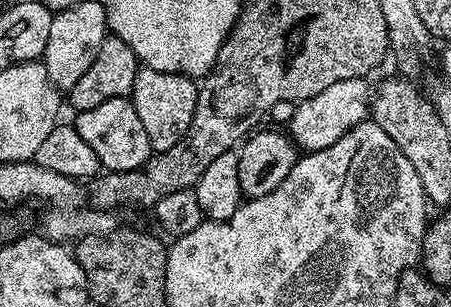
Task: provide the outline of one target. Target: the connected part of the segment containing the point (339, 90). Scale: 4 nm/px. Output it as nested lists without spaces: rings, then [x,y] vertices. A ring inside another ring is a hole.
[[[365,78],[339,80],[339,84],[331,84],[331,88],[323,88],[319,96],[311,96],[307,100],[296,103],[292,107],[293,119],[289,122],[287,133],[293,139],[294,146],[301,152],[312,152],[331,148],[335,140],[339,140],[351,128],[366,121],[371,114],[371,86]]]

